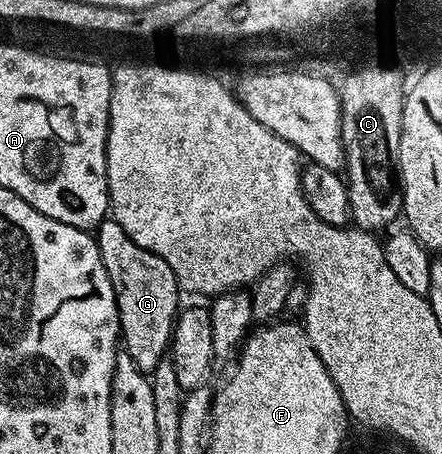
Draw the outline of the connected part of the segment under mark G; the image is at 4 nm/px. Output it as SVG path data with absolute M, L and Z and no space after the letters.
M104 219L97 226L97 240L101 263L109 275L111 286L115 292L115 302L119 308L122 348L129 355L129 359L133 359L133 363L137 363L137 367L142 373L154 374L157 363L168 352L171 344L171 330L175 328L175 318L181 309L181 304L179 305L181 290L173 275L173 267L169 267L169 263L165 263L165 259L153 255L153 251L145 251L145 247L137 247L137 243L133 243L133 239L129 239L129 235L125 235L125 231L121 231L121 223L117 223L113 219Z

